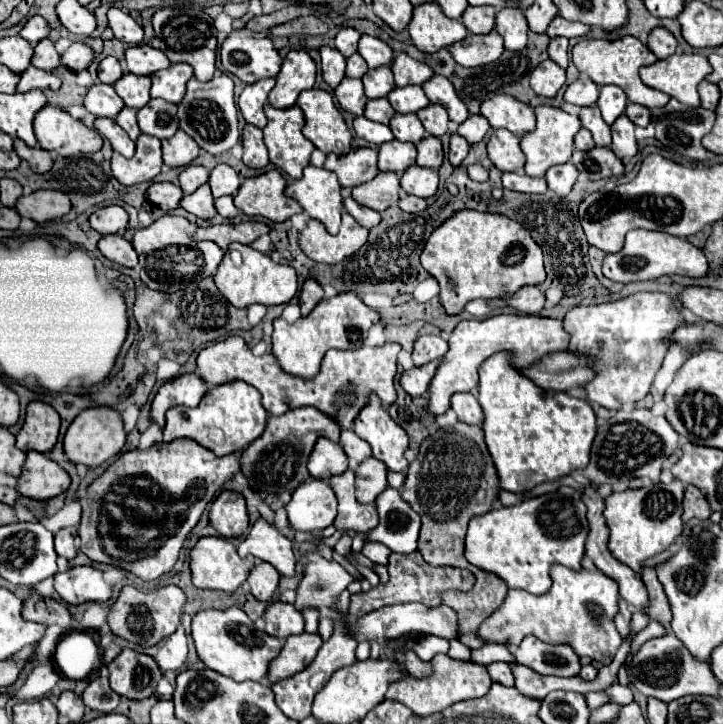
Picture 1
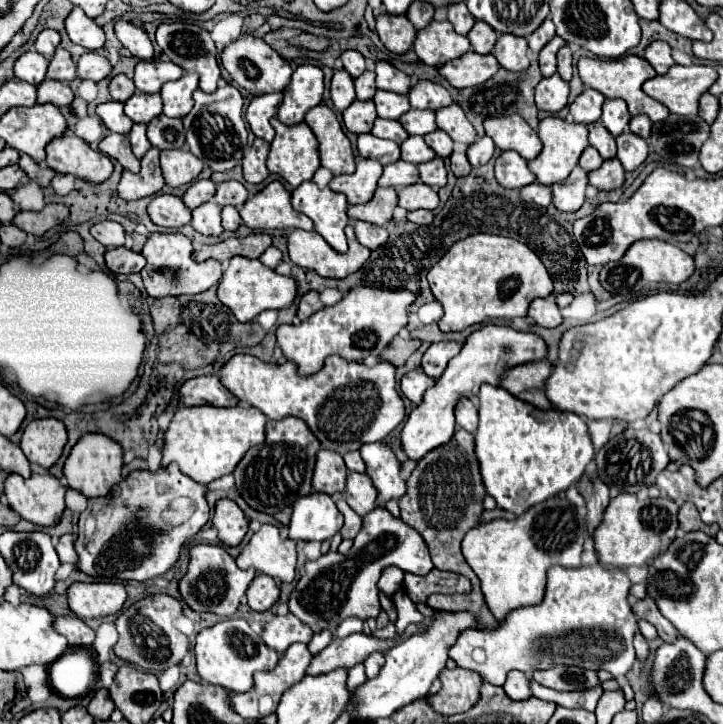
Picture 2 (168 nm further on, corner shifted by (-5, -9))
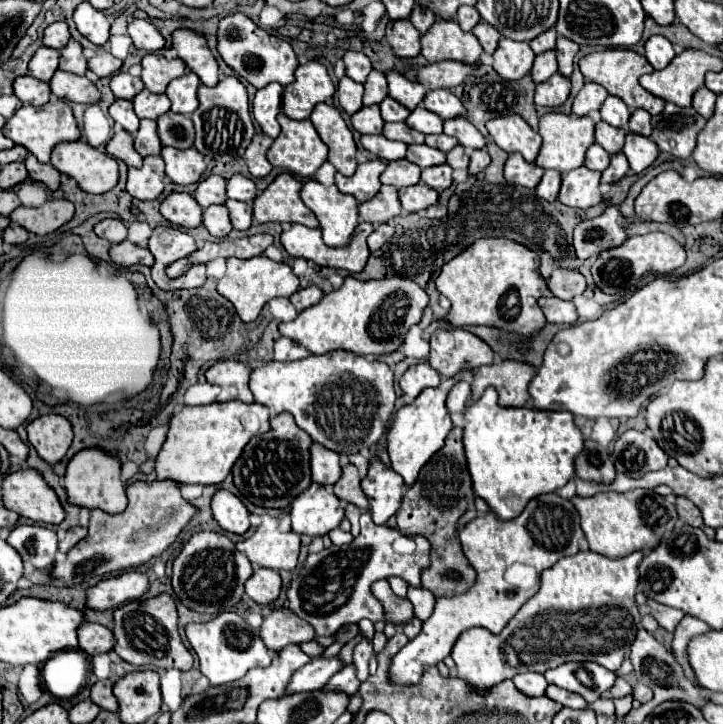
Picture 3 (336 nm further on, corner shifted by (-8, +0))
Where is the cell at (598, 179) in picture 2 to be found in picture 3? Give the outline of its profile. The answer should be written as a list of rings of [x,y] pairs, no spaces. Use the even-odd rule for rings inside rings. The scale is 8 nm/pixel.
[[[622,153],[610,157],[610,167],[602,173],[602,183],[618,183],[628,173],[628,161]]]

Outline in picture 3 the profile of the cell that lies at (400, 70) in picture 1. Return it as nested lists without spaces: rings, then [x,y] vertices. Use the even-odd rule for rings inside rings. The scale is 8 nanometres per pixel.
[[[436,89],[436,91],[428,91],[424,97],[424,107],[428,111],[434,111],[436,115],[440,115],[442,119],[450,119],[450,117],[466,117],[466,109],[462,105],[462,101],[450,93],[448,89]]]

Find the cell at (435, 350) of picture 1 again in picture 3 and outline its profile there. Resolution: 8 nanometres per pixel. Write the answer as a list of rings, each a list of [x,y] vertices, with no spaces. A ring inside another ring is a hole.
[[[438,329],[430,337],[430,365],[442,377],[454,377],[462,369],[474,371],[496,361],[494,351],[466,329]]]

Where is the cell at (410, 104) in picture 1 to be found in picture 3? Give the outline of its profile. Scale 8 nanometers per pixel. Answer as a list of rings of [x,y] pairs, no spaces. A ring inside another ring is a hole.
[[[418,105],[410,117],[406,119],[408,127],[424,133],[424,135],[436,135],[436,133],[442,133],[442,119],[436,115],[436,113],[430,113],[428,109],[424,109],[422,105]]]

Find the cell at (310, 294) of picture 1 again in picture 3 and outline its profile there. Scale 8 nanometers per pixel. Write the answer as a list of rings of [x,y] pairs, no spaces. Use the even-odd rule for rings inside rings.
[[[306,287],[306,289],[298,289],[298,291],[290,297],[290,301],[292,301],[292,305],[296,307],[296,311],[304,311],[304,309],[316,305],[316,303],[322,299],[322,295],[324,295],[324,293],[322,293],[318,287]]]

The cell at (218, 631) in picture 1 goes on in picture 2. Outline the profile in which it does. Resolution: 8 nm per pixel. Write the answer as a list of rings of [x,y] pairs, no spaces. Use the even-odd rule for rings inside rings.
[[[241,618],[219,622],[211,628],[203,628],[195,640],[197,672],[203,682],[223,686],[231,692],[247,692],[253,686],[253,674],[259,670],[273,670],[279,664],[279,654],[271,650],[259,634]]]

